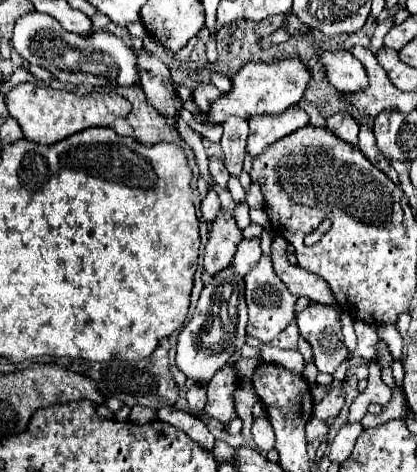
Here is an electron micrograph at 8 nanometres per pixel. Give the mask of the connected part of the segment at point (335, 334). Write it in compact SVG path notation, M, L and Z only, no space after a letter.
M313 303L313 305L305 307L303 311L297 313L297 323L299 323L301 337L305 337L313 349L313 359L321 373L333 373L349 357L349 351L347 351L347 347L343 343L343 335L341 335L341 309L335 303L333 305Z

